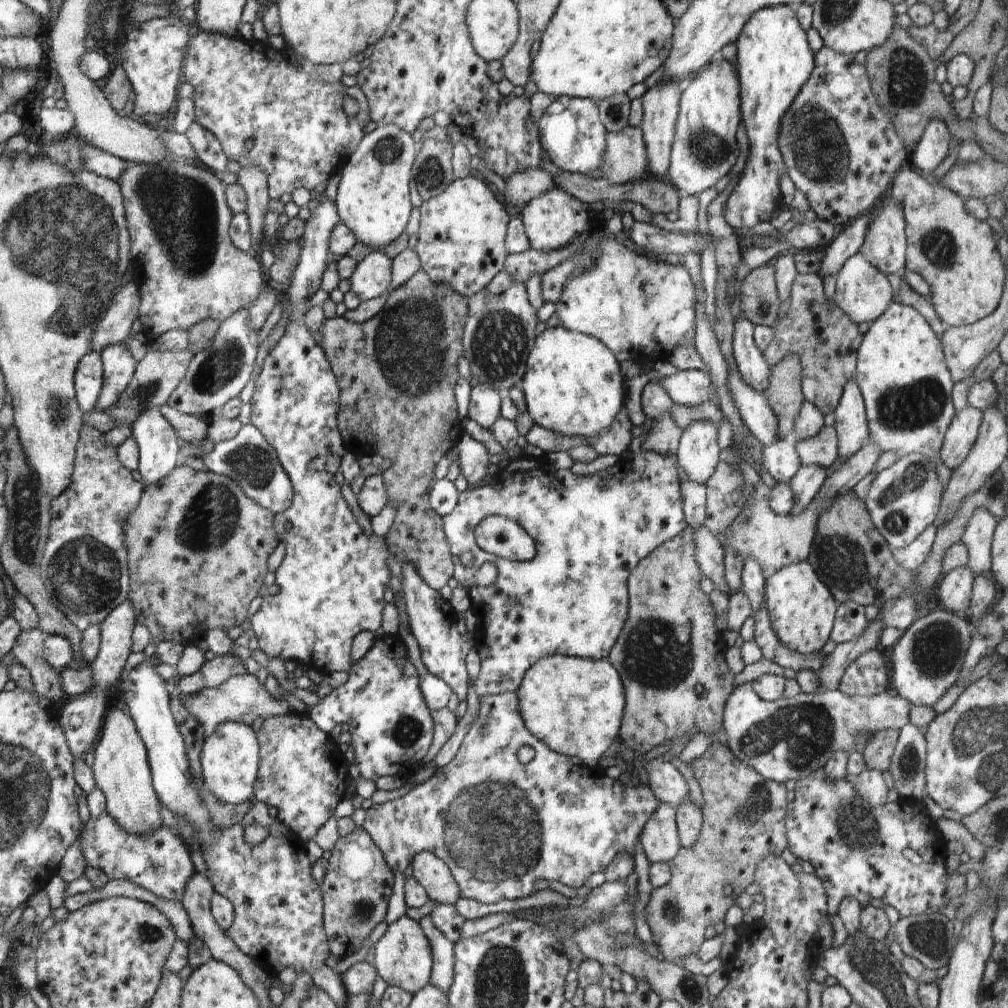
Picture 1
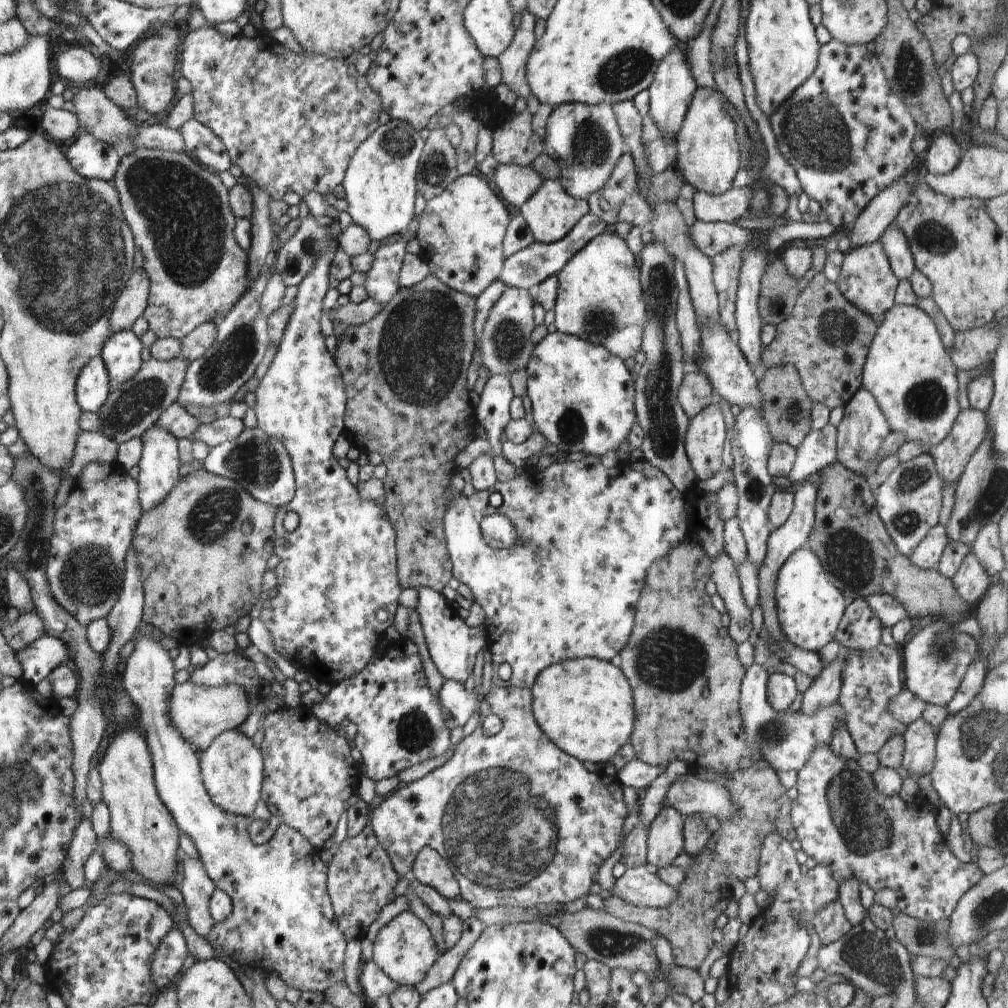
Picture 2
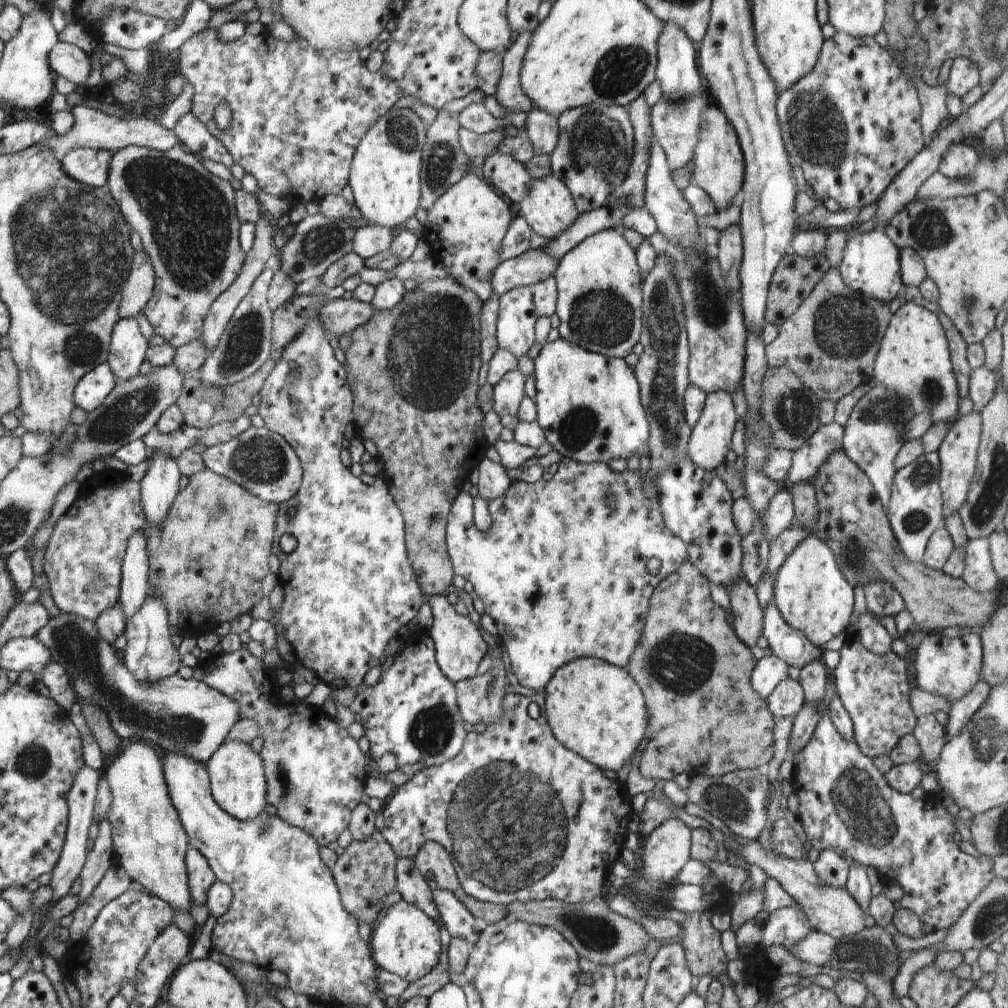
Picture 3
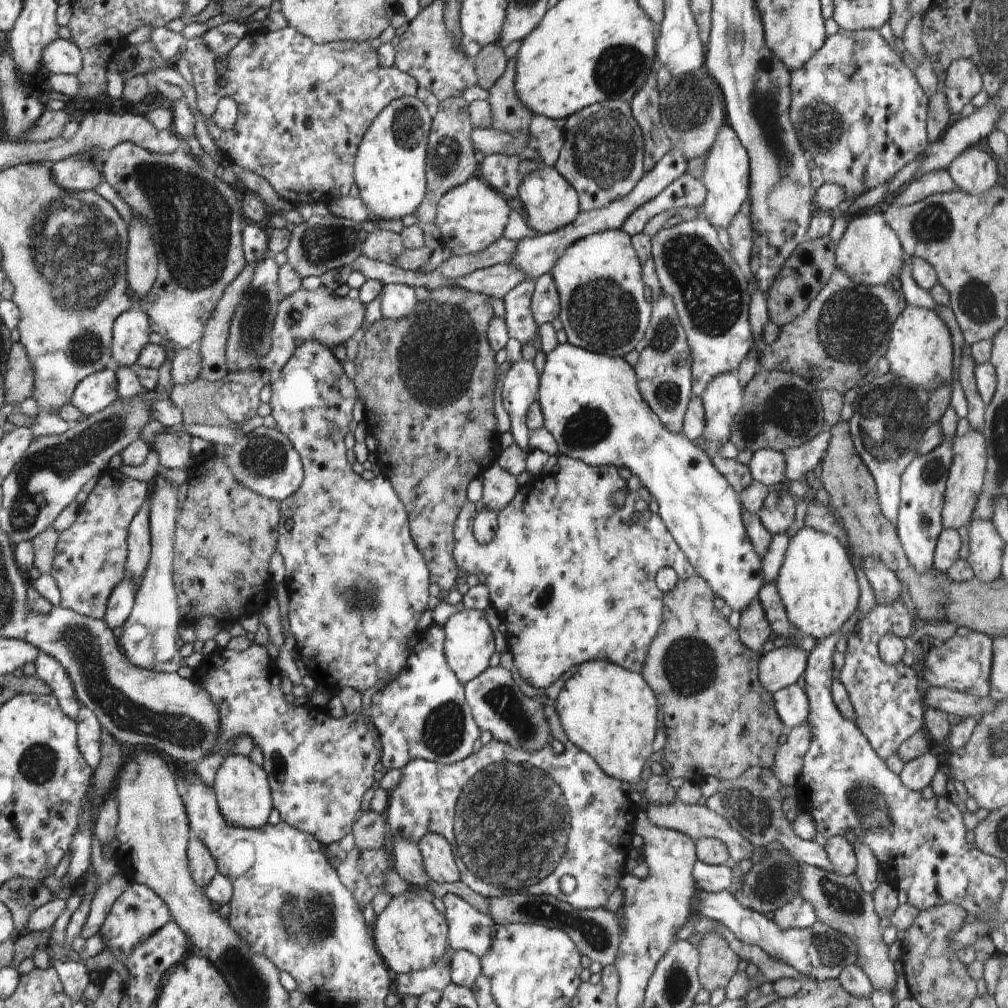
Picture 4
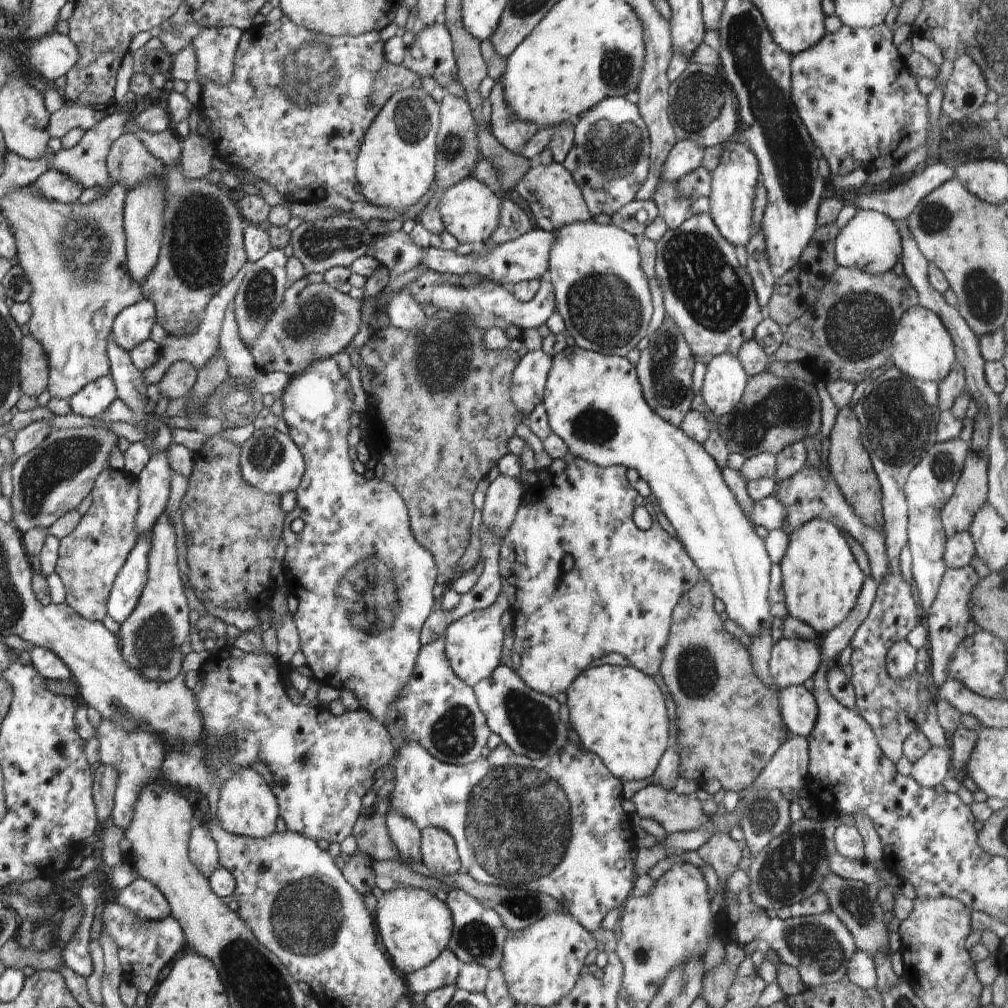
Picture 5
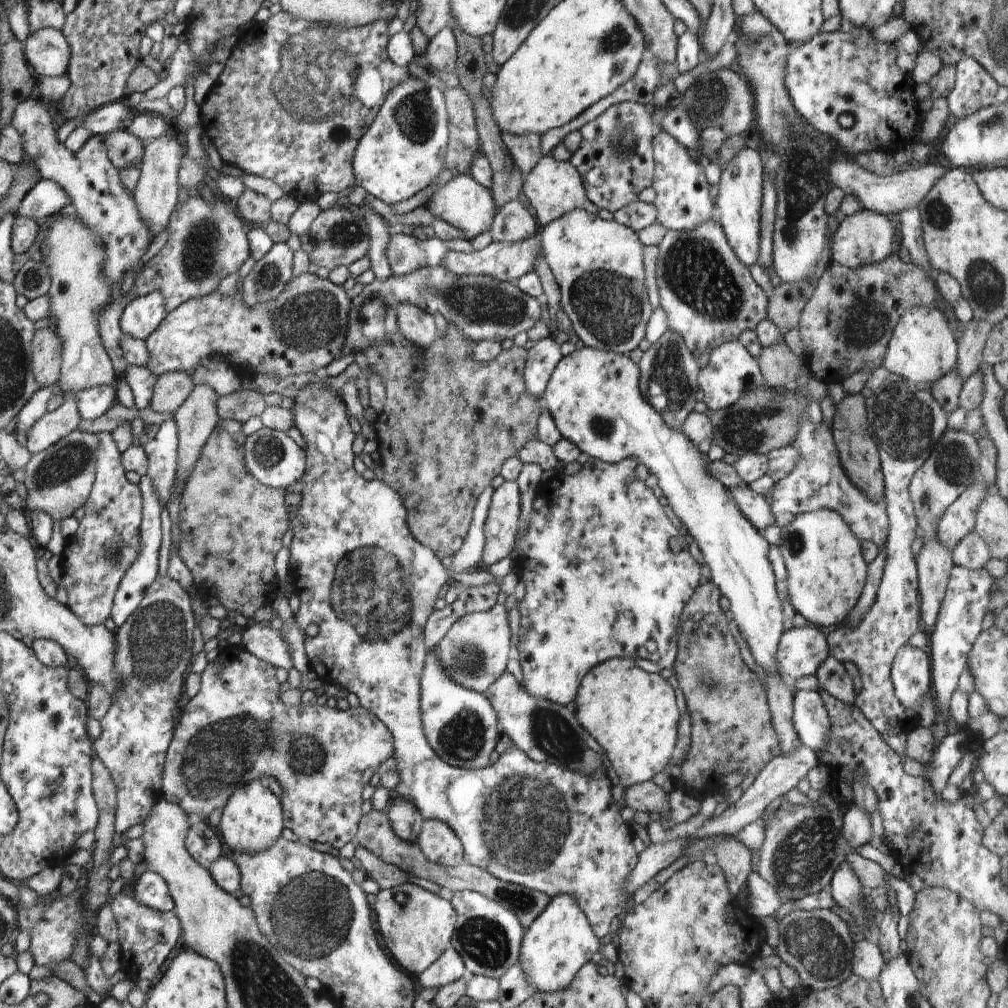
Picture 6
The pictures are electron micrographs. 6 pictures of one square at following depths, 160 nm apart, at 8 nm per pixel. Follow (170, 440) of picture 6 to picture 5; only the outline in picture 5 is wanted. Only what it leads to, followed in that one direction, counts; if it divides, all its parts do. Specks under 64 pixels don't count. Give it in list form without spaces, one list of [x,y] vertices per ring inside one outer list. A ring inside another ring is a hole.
[[[163,452],[151,454],[151,459],[140,477],[140,510],[135,518],[135,529],[140,537],[151,534],[158,517],[165,511],[170,494],[171,468]]]

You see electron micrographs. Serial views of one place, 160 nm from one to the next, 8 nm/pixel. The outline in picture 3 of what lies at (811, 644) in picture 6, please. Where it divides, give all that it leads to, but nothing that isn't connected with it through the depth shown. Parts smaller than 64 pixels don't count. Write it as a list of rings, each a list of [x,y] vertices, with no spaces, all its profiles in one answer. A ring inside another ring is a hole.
[[[764,655],[754,667],[751,674],[752,688],[765,701],[776,685],[783,679],[788,677],[787,670],[789,665],[780,660],[776,655]]]

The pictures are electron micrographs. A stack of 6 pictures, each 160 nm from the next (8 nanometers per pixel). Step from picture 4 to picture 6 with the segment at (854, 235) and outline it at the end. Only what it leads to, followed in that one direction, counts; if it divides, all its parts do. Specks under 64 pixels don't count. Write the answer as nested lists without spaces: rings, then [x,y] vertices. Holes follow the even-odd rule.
[[[862,208],[854,214],[845,216],[838,225],[831,238],[830,260],[851,269],[879,263],[899,248],[898,242],[899,234],[885,214]]]

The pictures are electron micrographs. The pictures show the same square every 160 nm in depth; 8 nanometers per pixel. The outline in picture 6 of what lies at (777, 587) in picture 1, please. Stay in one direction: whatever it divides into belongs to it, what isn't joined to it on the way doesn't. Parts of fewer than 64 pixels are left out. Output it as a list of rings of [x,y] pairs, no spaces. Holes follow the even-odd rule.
[[[830,509],[798,515],[782,529],[779,549],[787,568],[787,591],[794,610],[816,627],[843,624],[856,606],[867,579],[860,541]]]

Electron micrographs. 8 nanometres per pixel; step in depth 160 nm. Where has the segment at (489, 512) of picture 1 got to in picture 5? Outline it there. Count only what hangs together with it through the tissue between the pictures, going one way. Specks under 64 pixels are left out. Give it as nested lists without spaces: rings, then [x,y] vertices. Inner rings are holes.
[[[574,457],[571,462],[567,462],[564,471],[558,475],[549,473],[546,477],[534,478],[526,488],[524,488],[523,501],[520,503],[516,516],[511,527],[501,538],[499,548],[499,573],[501,574],[501,584],[506,589],[509,600],[510,612],[513,614],[514,643],[513,652],[517,652],[521,658],[521,666],[517,670],[517,675],[532,689],[539,693],[544,693],[549,697],[557,695],[572,684],[572,681],[584,670],[588,664],[610,652],[618,652],[628,659],[630,666],[637,668],[640,672],[652,678],[659,674],[659,666],[663,660],[663,650],[669,635],[672,613],[678,604],[680,597],[690,590],[700,581],[700,569],[692,562],[691,556],[686,554],[682,543],[667,533],[658,523],[656,511],[648,498],[642,498],[632,484],[626,479],[627,468],[622,465],[612,465],[606,468],[586,462],[583,458]],[[644,506],[648,510],[652,521],[650,529],[641,531],[632,521],[634,508]],[[570,554],[574,560],[571,570],[562,569],[562,558]]]

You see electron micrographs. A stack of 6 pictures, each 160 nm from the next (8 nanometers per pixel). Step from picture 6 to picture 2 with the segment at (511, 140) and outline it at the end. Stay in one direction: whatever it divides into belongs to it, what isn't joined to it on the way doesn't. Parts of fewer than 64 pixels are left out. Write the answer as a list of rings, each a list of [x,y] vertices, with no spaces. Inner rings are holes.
[[[524,11],[512,42],[497,58],[501,66],[502,83],[507,84],[518,97],[522,96],[522,98],[528,98],[531,94],[526,71],[528,55],[536,44],[534,37],[536,19],[530,11]]]

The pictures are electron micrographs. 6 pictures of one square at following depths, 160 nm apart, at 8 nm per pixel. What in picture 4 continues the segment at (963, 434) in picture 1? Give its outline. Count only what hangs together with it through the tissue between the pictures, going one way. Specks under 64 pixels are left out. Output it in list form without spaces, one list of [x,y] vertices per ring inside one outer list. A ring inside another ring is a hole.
[[[970,428],[963,436],[954,436],[952,445],[952,460],[946,481],[944,504],[941,521],[944,529],[958,530],[960,526],[970,522],[972,511],[976,506],[987,465],[987,448],[982,431]]]

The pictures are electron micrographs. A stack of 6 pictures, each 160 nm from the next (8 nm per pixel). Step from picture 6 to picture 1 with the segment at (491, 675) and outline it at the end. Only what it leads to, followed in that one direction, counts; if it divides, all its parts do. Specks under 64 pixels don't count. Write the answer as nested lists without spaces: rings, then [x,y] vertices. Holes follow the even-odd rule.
[[[400,564],[402,570],[402,594],[405,594],[406,612],[408,614],[408,629],[414,635],[421,650],[420,663],[426,670],[441,678],[456,693],[459,701],[467,698],[468,672],[466,671],[466,657],[475,648],[473,634],[460,635],[456,629],[457,612],[452,608],[448,599],[434,590],[417,573],[412,564]]]

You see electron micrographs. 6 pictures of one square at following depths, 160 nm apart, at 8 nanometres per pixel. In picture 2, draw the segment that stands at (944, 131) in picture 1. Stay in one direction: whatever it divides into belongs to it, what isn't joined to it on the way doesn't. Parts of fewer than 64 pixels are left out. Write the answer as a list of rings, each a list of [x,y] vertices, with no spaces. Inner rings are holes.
[[[940,134],[931,137],[928,143],[925,150],[925,172],[934,176],[950,173],[959,163],[962,154],[954,137],[951,134]]]

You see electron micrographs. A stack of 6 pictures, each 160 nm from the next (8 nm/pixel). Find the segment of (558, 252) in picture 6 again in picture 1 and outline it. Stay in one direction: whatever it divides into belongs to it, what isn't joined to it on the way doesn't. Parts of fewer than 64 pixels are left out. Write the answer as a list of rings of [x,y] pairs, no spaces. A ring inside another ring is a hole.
[[[619,238],[604,239],[600,243],[600,248],[601,254],[593,261],[589,271],[587,269],[576,270],[565,282],[562,294],[556,303],[555,313],[556,316],[558,316],[559,324],[565,329],[587,334],[601,340],[608,347],[608,350],[612,351],[612,354],[619,363],[633,359],[637,364],[641,365],[643,360],[669,360],[676,347],[682,347],[686,344],[692,347],[693,340],[695,339],[697,298],[695,286],[683,262],[669,264],[664,261],[656,261],[646,256],[638,255],[638,253],[634,253],[632,250],[628,249],[628,247],[624,245],[622,239]]]

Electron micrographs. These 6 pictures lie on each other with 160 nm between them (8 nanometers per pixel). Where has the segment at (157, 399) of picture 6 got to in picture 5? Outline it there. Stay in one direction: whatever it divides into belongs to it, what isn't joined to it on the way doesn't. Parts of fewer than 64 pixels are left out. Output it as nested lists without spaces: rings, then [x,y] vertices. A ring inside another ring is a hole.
[[[175,362],[164,373],[164,378],[158,384],[161,394],[167,396],[169,400],[189,394],[195,385],[197,371],[189,362]]]

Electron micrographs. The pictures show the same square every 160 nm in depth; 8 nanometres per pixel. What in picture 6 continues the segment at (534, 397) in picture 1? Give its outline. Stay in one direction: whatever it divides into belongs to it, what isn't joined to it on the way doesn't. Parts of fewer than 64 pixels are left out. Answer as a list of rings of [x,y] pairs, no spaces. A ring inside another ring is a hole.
[[[585,346],[583,348],[574,349],[570,354],[565,357],[563,356],[558,361],[552,376],[549,378],[546,390],[544,391],[543,404],[545,405],[547,411],[551,414],[558,432],[560,432],[567,441],[574,443],[581,452],[588,454],[590,458],[597,458],[603,460],[605,463],[614,464],[625,458],[637,459],[639,464],[645,464],[650,475],[656,476],[658,479],[658,486],[663,490],[663,501],[670,505],[672,512],[674,512],[681,521],[681,527],[687,537],[689,537],[689,541],[694,541],[698,544],[698,548],[700,549],[700,552],[702,552],[702,558],[704,559],[706,566],[710,568],[710,574],[712,574],[711,581],[719,588],[721,594],[730,600],[729,609],[734,615],[734,622],[736,622],[736,626],[738,626],[741,636],[744,640],[746,640],[755,662],[760,664],[766,672],[779,674],[779,669],[777,668],[777,648],[780,637],[784,632],[784,626],[782,625],[784,624],[784,617],[782,613],[781,600],[775,587],[775,574],[773,573],[773,568],[769,561],[770,544],[764,538],[764,535],[755,526],[752,526],[752,523],[742,514],[742,511],[738,508],[733,494],[711,473],[711,470],[709,469],[709,462],[711,460],[707,456],[704,456],[696,448],[696,446],[694,446],[692,442],[686,438],[686,435],[682,432],[682,430],[677,431],[671,429],[669,426],[666,426],[663,418],[660,416],[660,413],[655,408],[655,404],[644,400],[644,397],[639,389],[639,378],[639,366],[635,362],[632,362],[632,359],[627,355],[621,355],[620,353],[612,351],[606,352],[605,350]]]

